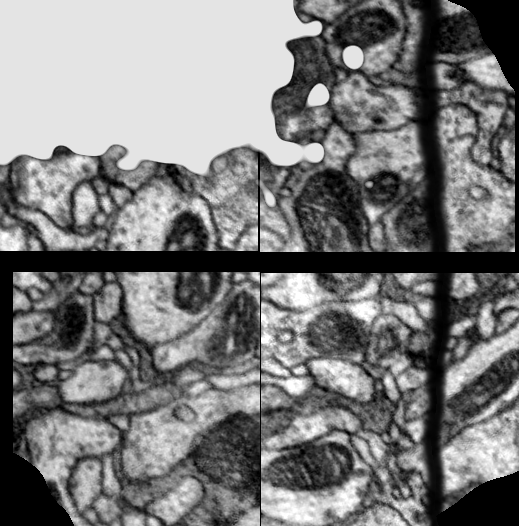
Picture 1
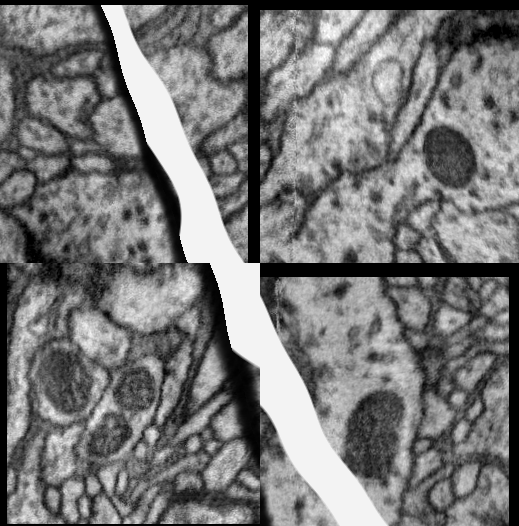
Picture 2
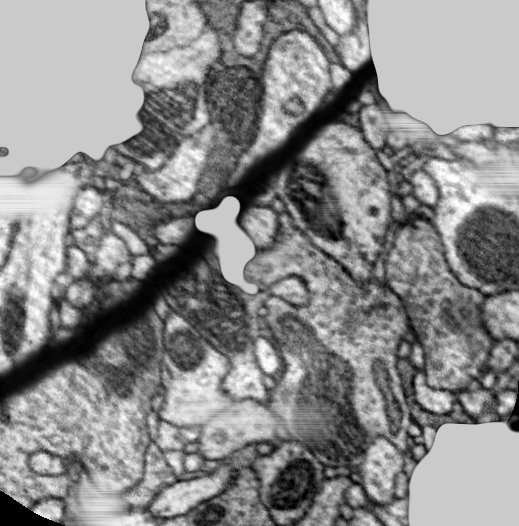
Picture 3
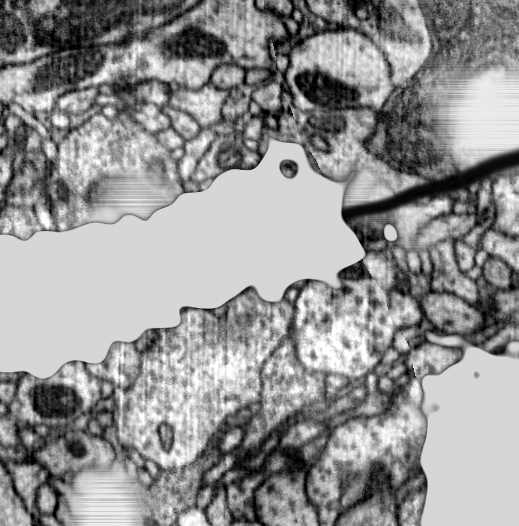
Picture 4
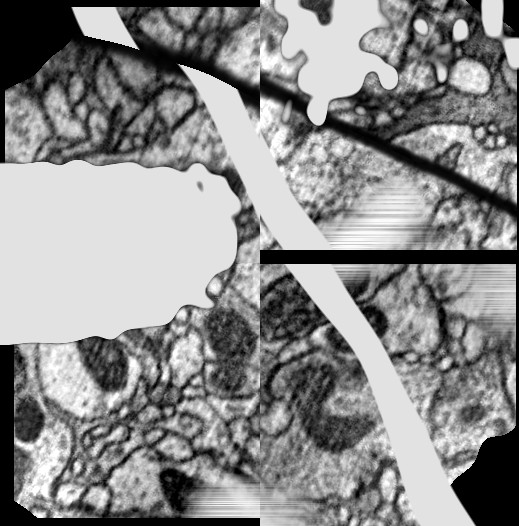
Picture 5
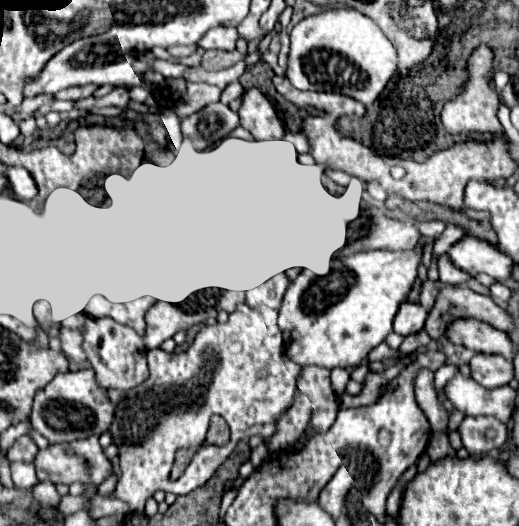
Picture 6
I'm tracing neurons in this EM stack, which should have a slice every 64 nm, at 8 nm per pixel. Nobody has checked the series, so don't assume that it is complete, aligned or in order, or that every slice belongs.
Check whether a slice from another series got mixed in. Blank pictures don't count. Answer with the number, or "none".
2

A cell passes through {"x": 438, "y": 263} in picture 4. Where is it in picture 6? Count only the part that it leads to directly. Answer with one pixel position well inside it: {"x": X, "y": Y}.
{"x": 453, "y": 302}

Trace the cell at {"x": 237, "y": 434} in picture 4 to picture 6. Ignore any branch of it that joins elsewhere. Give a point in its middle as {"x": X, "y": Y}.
{"x": 261, "y": 454}

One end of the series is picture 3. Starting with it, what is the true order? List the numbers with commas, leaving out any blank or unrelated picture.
3, 1, 6, 5, 4

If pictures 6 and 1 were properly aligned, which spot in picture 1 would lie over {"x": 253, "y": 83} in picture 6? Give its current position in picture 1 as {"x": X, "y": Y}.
{"x": 378, "y": 408}

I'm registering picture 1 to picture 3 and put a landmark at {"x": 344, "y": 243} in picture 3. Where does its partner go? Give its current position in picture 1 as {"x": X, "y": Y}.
{"x": 183, "y": 203}

